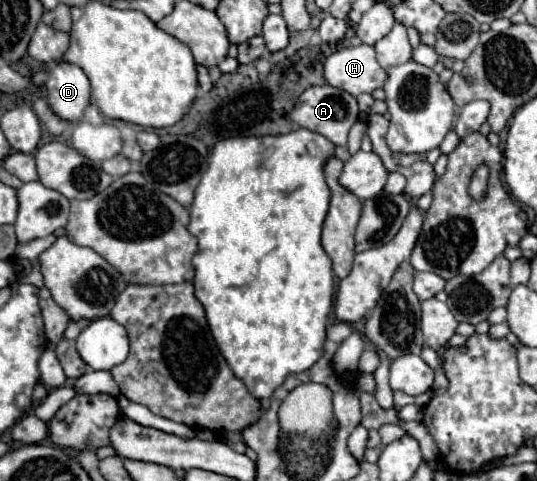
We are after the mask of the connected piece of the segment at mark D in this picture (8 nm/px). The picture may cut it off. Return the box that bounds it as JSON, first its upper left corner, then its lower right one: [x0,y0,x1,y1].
[45,64,91,122]

